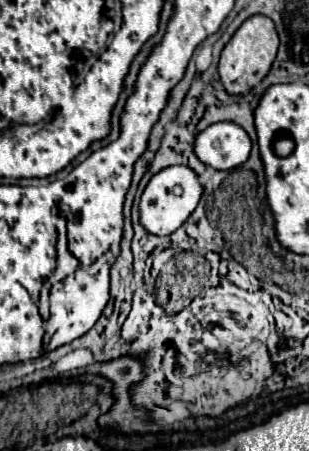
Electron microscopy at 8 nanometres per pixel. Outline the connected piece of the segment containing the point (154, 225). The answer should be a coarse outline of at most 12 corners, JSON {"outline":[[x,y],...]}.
{"outline":[[185,165],[159,171],[141,195],[143,227],[171,235],[203,185]]}

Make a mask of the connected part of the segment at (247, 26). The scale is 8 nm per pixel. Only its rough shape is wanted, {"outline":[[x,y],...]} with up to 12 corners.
{"outline":[[249,17],[221,51],[231,95],[251,91],[279,49],[275,23]]}

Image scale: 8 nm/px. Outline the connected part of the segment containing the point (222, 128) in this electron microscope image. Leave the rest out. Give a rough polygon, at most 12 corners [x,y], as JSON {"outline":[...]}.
{"outline":[[235,123],[197,135],[205,165],[229,171],[247,161],[251,139]]}

